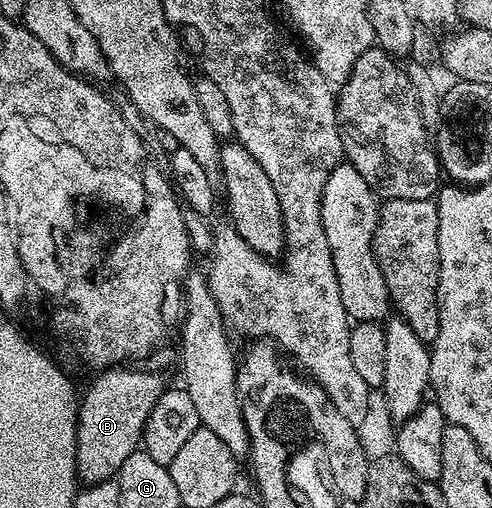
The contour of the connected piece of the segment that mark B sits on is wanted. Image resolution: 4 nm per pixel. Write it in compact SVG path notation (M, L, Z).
M115 368L108 378L99 378L77 402L75 420L75 473L84 483L116 477L134 450L140 449L143 429L157 400L165 389L163 378L155 370Z

